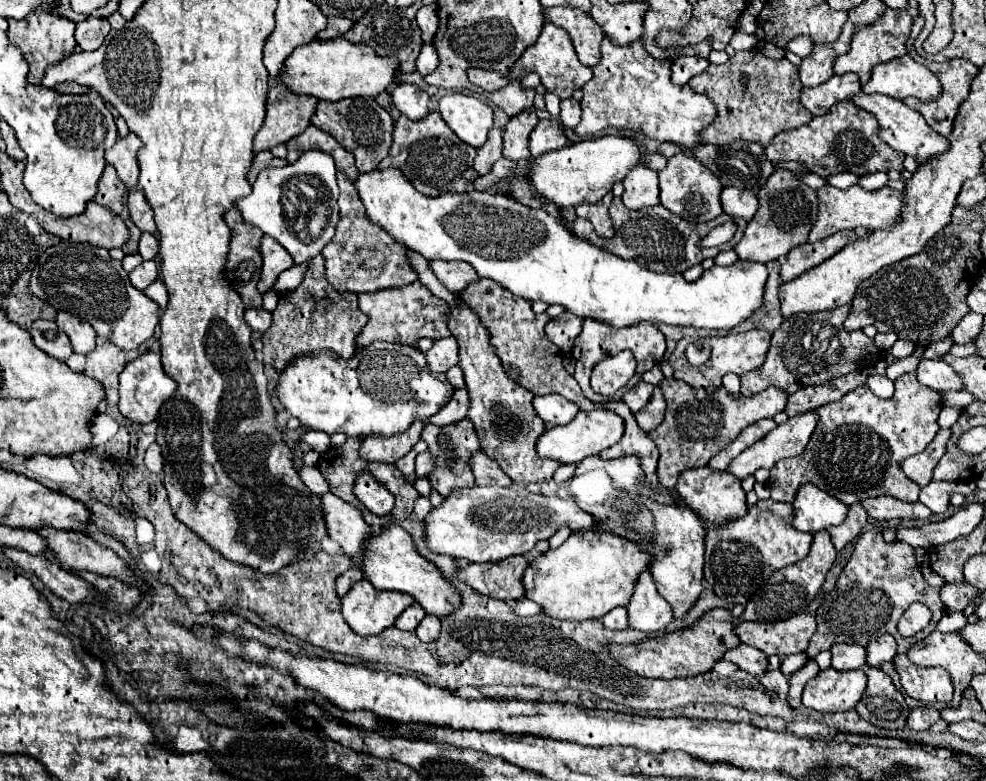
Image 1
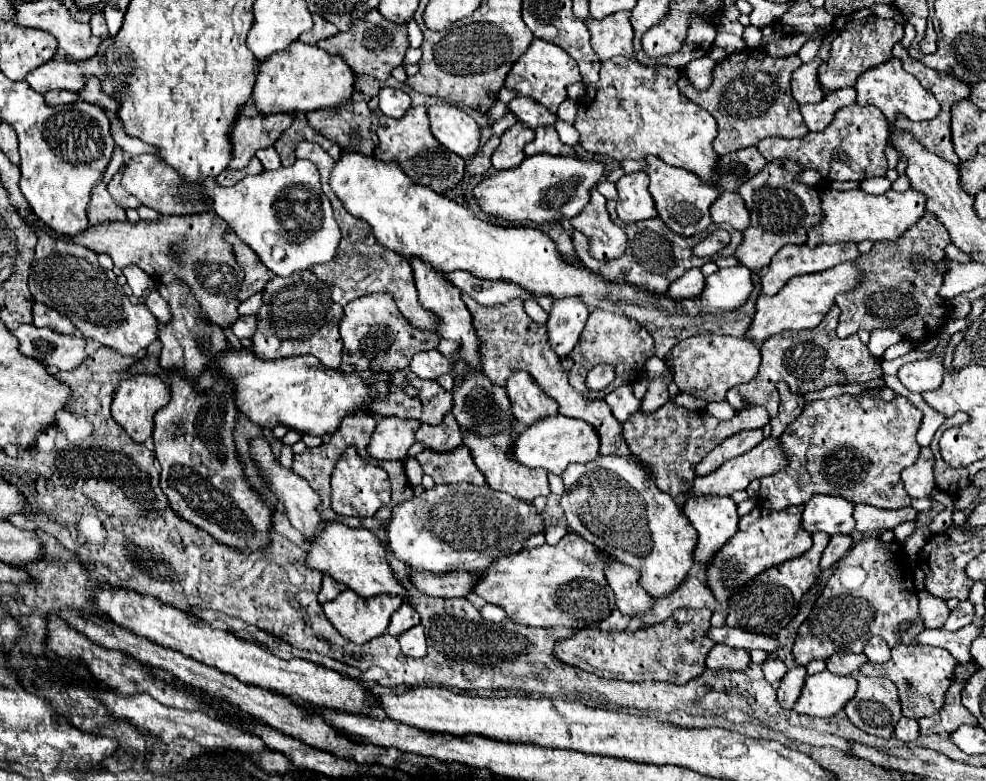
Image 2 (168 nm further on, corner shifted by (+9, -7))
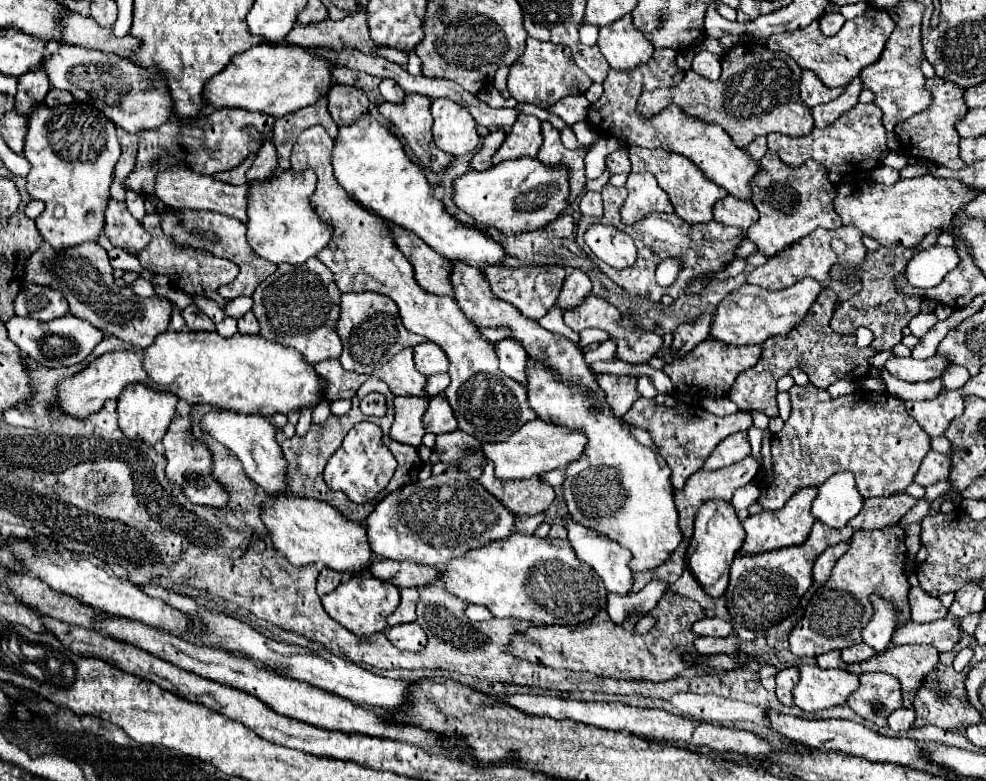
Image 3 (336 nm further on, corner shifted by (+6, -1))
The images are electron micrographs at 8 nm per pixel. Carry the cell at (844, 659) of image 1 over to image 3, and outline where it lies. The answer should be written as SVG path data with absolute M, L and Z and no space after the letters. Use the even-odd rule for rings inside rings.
M858 643L858 645L850 645L846 649L842 649L842 663L850 665L850 663L860 663L870 659L872 655L876 655L876 651L872 647L868 647L866 643Z

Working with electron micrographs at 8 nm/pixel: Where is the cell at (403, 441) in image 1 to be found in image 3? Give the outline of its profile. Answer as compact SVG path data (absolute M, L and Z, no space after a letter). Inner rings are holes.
M406 395L406 397L396 397L394 399L394 425L390 429L390 437L394 437L394 441L406 443L406 445L414 445L420 447L422 445L422 437L426 435L424 427L422 427L422 415L426 413L430 399L424 397L416 397L416 395Z

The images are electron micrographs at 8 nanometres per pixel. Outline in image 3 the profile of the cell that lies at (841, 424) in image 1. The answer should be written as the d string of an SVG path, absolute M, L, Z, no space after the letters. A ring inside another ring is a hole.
M792 385L790 391L790 417L784 427L772 435L772 471L762 475L758 481L760 497L758 503L766 511L782 509L784 503L802 487L820 487L830 475L838 471L850 471L856 477L856 485L860 493L868 497L880 495L894 495L902 493L906 485L914 481L914 475L920 469L922 459L932 449L930 435L906 413L902 399L892 397L888 393L874 393L874 391L860 391L856 389L844 397L830 397L828 391L822 391L808 385Z

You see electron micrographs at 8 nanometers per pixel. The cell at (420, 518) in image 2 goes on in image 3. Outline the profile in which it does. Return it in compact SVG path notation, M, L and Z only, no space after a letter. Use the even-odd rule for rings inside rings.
M448 469L438 477L408 483L388 493L364 521L372 553L392 561L412 561L442 567L450 557L468 553L488 541L506 539L514 529L514 515L464 471Z

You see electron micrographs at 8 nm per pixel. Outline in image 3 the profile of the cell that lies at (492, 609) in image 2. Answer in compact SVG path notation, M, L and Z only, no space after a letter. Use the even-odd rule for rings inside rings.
M468 605L466 609L464 609L464 613L466 613L466 617L470 619L470 621L486 621L486 619L490 619L492 617L492 613L488 611L488 609L482 609L482 605Z

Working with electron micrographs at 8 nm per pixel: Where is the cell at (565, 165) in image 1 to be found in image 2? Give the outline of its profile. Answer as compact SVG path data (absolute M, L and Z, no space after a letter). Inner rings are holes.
M535 155L525 157L515 169L499 171L493 177L481 181L473 193L485 213L509 223L547 223L577 217L591 201L593 187L605 177L601 161L579 159L579 157L555 157Z

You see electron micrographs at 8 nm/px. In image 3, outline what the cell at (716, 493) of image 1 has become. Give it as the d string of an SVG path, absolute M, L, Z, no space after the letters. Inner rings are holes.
M712 499L698 509L696 523L694 523L694 537L690 541L688 555L686 555L686 565L708 597L718 599L726 593L730 565L734 555L740 551L742 543L744 543L744 527L738 521L738 515L730 503Z

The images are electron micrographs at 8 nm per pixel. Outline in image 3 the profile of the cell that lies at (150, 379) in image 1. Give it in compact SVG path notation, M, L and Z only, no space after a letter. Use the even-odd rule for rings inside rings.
M128 385L118 397L118 425L128 439L140 439L146 445L156 445L162 441L176 415L176 403L178 397L172 393L154 393L154 389L146 389L146 385Z

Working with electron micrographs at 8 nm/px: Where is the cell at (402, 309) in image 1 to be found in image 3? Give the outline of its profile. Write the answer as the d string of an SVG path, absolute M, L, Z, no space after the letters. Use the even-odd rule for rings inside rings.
M344 293L340 301L340 319L336 325L336 331L340 335L340 341L344 345L344 351L340 355L340 363L346 371L370 375L378 365L388 363L398 351L404 347L416 347L424 337L410 333L400 317L398 307L390 297L378 295L378 293Z

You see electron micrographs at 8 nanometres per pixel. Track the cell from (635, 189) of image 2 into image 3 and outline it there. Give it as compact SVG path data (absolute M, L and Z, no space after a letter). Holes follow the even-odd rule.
M652 173L628 175L626 189L628 189L628 199L620 211L624 225L632 225L652 211L674 213L668 195L658 187Z

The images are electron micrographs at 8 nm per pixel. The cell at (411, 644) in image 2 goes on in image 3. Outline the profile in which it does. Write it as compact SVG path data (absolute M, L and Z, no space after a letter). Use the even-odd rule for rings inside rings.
M404 623L404 625L386 627L384 633L394 647L406 649L406 651L418 651L426 643L426 633L422 631L422 627L418 623Z

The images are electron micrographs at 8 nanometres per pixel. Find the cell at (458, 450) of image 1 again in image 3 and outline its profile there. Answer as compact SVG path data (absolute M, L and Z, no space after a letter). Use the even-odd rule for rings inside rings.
M436 395L430 399L430 405L424 413L424 429L428 433L436 433L436 435L456 429L454 413L444 395Z

